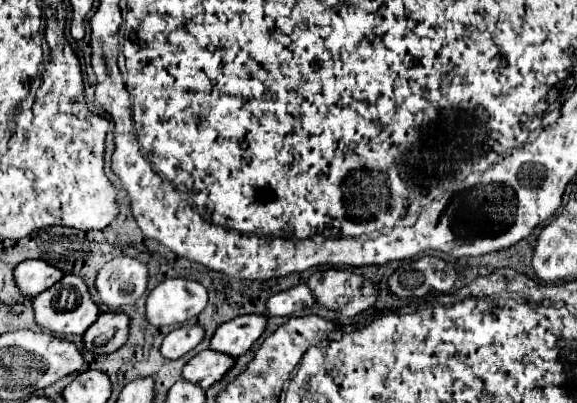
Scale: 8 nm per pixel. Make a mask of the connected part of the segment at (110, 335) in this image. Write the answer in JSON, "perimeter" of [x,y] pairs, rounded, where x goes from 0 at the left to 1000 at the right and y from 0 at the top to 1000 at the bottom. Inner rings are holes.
{"perimeter":[[[185,772],[144,831],[144,861],[161,876],[196,876],[224,836],[224,787],[213,772]]]}

